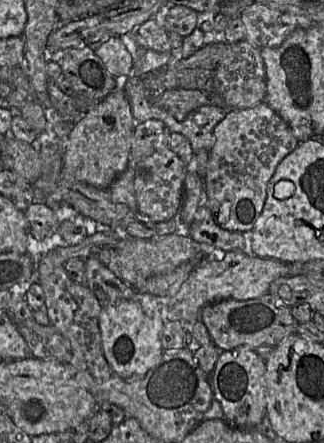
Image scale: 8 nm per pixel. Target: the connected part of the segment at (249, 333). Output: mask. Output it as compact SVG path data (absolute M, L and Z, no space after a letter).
M269 293L254 299L227 299L208 304L202 308L200 320L219 350L230 350L239 346L277 346L286 336L296 332L299 325L292 315L291 306Z

